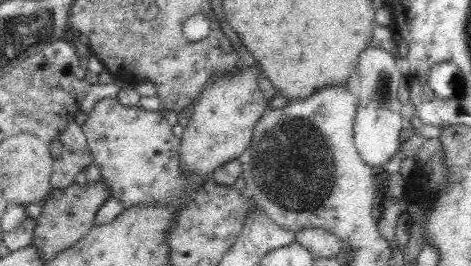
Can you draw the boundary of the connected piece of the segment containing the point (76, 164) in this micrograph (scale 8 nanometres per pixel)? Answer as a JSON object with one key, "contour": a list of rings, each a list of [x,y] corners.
{"contour":[[[63,148],[61,157],[53,164],[53,173],[50,179],[52,189],[65,190],[75,184],[76,176],[93,165],[91,151],[86,148],[79,153],[71,153]]]}

